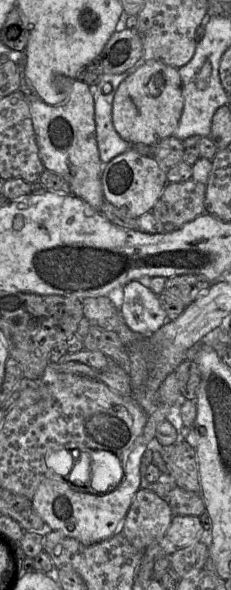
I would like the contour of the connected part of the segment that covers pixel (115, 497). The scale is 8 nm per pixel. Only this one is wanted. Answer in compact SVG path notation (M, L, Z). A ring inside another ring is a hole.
M141 435L129 449L126 459L121 460L124 471L121 483L104 494L97 494L88 489L89 482L85 482L83 489L80 489L59 475L47 477L40 483L32 499L36 513L52 531L61 531L85 545L110 538L119 530L134 496L141 489L140 464L146 449L147 444L143 443Z

